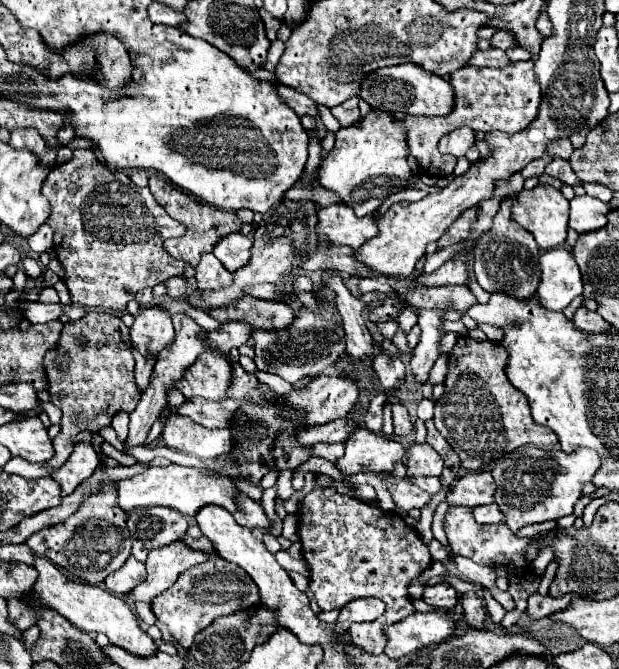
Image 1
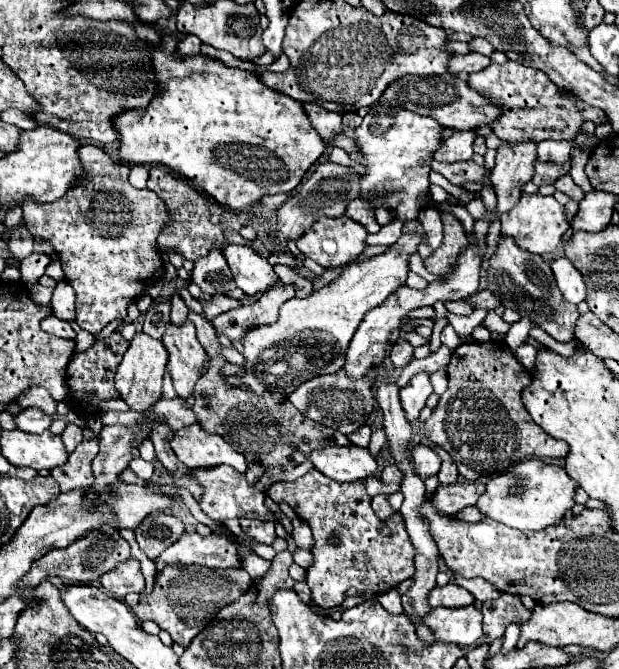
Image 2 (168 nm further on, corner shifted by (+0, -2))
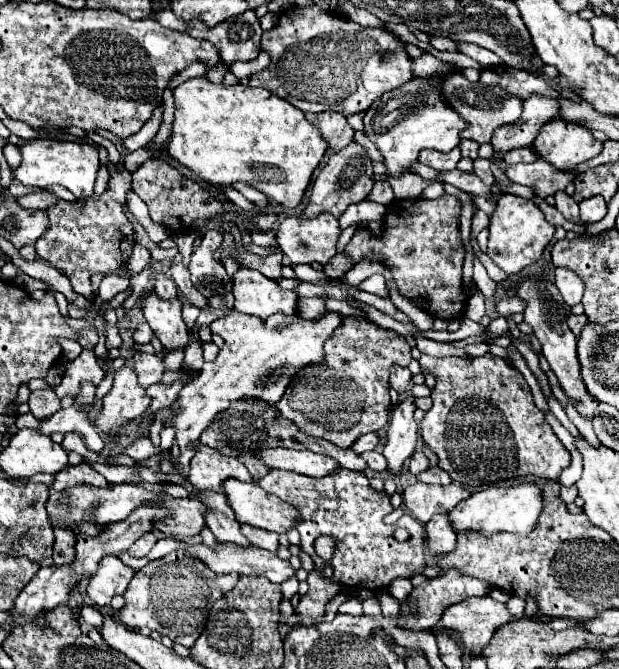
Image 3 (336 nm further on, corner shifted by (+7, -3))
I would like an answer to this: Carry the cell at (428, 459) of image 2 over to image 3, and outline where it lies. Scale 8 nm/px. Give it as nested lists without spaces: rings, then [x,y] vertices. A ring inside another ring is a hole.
[[[415,451],[415,455],[409,459],[409,471],[413,475],[421,473],[421,471],[427,471],[429,469],[429,459],[423,455],[423,451]]]

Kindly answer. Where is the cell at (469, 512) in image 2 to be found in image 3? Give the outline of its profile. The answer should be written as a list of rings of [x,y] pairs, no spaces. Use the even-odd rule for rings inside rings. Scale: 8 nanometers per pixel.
[[[435,515],[427,525],[425,525],[425,539],[427,539],[427,549],[429,555],[441,557],[451,551],[455,551],[455,541],[457,535],[453,533],[447,515]]]

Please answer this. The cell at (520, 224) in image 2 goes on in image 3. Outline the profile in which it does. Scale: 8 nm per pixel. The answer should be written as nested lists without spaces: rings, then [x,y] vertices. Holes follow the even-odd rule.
[[[501,195],[497,201],[497,209],[491,215],[489,223],[489,251],[487,255],[507,273],[515,275],[525,267],[537,263],[543,255],[543,249],[551,243],[555,227],[545,221],[545,215],[531,199]]]

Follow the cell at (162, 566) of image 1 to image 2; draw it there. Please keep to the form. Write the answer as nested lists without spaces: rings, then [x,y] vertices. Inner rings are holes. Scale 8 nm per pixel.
[[[182,534],[160,558],[154,560],[156,572],[164,566],[206,566],[206,568],[238,568],[240,560],[236,554],[236,544],[224,536],[200,536],[200,534]]]

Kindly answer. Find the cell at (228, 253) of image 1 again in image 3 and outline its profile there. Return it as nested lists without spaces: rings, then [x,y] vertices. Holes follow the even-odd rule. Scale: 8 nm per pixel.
[[[239,267],[233,277],[235,309],[239,313],[257,315],[267,319],[269,315],[295,315],[297,295],[293,291],[283,291],[277,281],[261,275],[255,269]]]

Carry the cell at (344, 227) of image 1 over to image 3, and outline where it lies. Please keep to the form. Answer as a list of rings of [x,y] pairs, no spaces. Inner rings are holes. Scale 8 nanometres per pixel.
[[[329,213],[313,219],[287,217],[277,229],[277,243],[293,265],[313,261],[325,265],[335,255],[339,233],[339,221]]]

